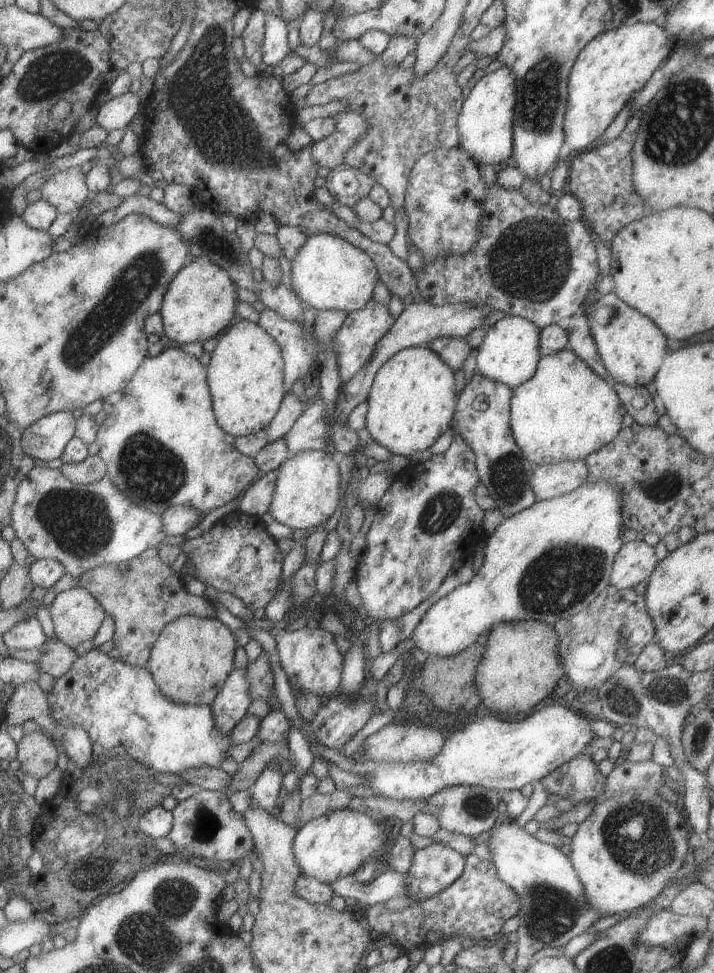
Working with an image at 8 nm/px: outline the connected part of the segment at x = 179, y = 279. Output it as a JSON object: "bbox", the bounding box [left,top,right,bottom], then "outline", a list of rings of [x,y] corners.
{"bbox":[158,257,237,344],"outline":[[[198,257],[174,274],[165,288],[158,314],[163,335],[177,344],[205,342],[221,332],[235,313],[237,288],[225,270],[219,269],[207,258]]]}

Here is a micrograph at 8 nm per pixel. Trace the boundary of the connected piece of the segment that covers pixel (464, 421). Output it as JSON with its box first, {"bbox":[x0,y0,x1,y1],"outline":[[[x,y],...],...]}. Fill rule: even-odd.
{"bbox":[451,371,536,519],"outline":[[[474,371],[456,400],[451,422],[453,430],[458,431],[471,448],[478,481],[485,486],[503,519],[536,502],[529,485],[533,466],[523,459],[510,430],[510,397],[511,390],[507,386],[492,382]]]}

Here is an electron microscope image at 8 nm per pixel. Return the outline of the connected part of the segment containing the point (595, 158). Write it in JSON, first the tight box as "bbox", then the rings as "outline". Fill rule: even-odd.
{"bbox":[565,108,643,246],"outline":[[[642,108],[628,119],[623,131],[610,142],[598,142],[583,152],[572,154],[569,168],[569,182],[565,185],[583,207],[583,216],[590,224],[590,232],[594,232],[606,246],[627,224],[643,217],[643,202],[634,192],[630,178],[632,165],[630,160],[631,146],[635,140],[637,124]]]}

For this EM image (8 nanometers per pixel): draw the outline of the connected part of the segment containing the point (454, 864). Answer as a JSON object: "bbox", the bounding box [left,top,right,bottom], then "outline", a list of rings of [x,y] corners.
{"bbox":[404,843,464,900],"outline":[[[442,843],[415,850],[410,868],[404,874],[406,896],[421,900],[438,894],[463,873],[464,858]]]}

